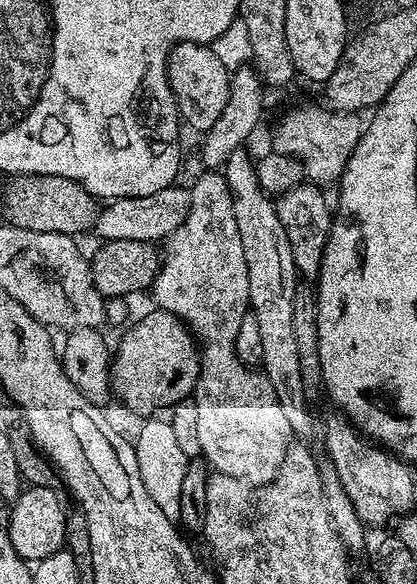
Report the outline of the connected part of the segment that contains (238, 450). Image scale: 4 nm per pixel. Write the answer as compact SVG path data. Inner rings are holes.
M205 170L201 174L189 188L187 218L163 240L165 252L163 248L161 269L153 279L151 295L157 303L154 305L180 318L193 333L194 341L200 344L201 376L197 379L195 399L199 410L199 446L206 465L213 472L222 472L248 484L269 484L277 476L291 443L291 433L271 382L260 371L245 367L237 357L235 338L239 334L239 322L250 311L247 258L243 258L243 242L239 238L239 226L235 226L233 195L224 175L217 170Z

